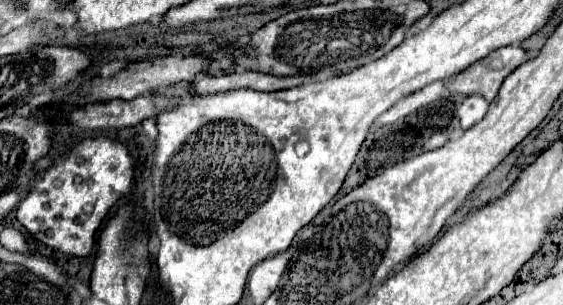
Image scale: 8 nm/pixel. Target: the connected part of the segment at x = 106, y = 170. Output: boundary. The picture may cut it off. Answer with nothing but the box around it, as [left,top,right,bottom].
[16,137,134,255]

